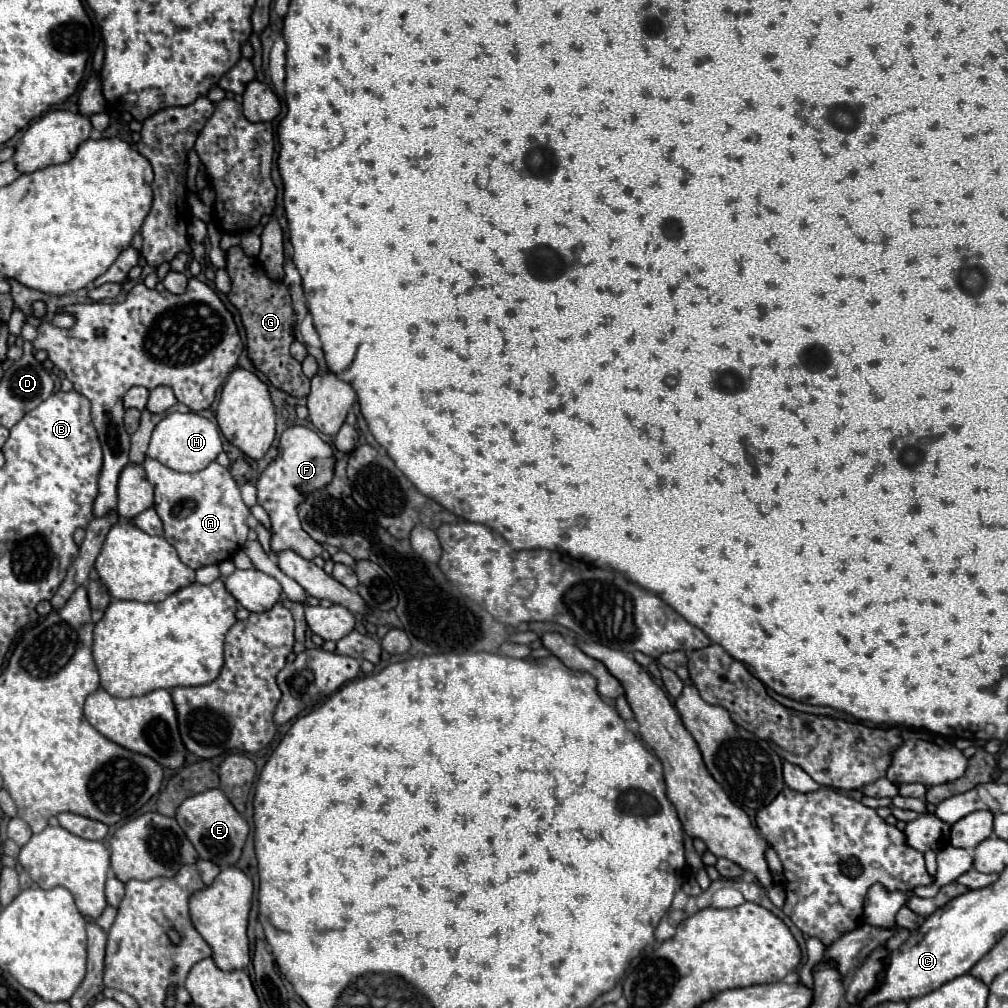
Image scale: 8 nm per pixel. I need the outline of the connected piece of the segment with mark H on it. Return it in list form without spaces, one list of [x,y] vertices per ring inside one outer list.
[[[179,411],[169,413],[155,425],[147,449],[147,455],[151,459],[161,461],[163,465],[175,471],[201,471],[211,461],[215,461],[219,453],[221,453],[221,437],[217,425],[211,423],[207,417],[201,417],[199,413],[179,413]]]

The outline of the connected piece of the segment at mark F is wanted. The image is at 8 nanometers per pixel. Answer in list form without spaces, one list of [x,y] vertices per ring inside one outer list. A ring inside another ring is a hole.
[[[295,425],[287,427],[279,439],[279,453],[273,463],[265,467],[261,477],[255,481],[257,503],[269,513],[271,519],[271,555],[279,555],[285,549],[295,551],[307,561],[313,561],[323,553],[323,545],[317,543],[307,531],[303,531],[299,521],[299,505],[305,503],[309,491],[321,491],[327,487],[335,473],[335,455],[329,443],[325,443],[313,429]]]

